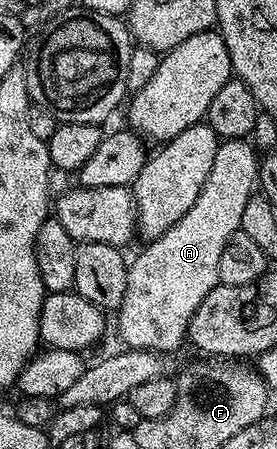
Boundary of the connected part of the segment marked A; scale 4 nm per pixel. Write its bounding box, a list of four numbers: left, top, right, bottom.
[117,139,259,353]

